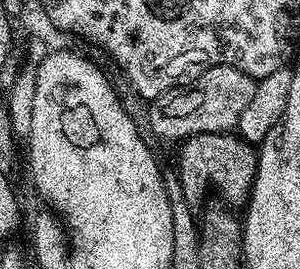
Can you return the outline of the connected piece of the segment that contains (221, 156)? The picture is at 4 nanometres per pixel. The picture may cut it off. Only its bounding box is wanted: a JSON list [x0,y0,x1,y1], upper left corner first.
[177,132,259,206]

